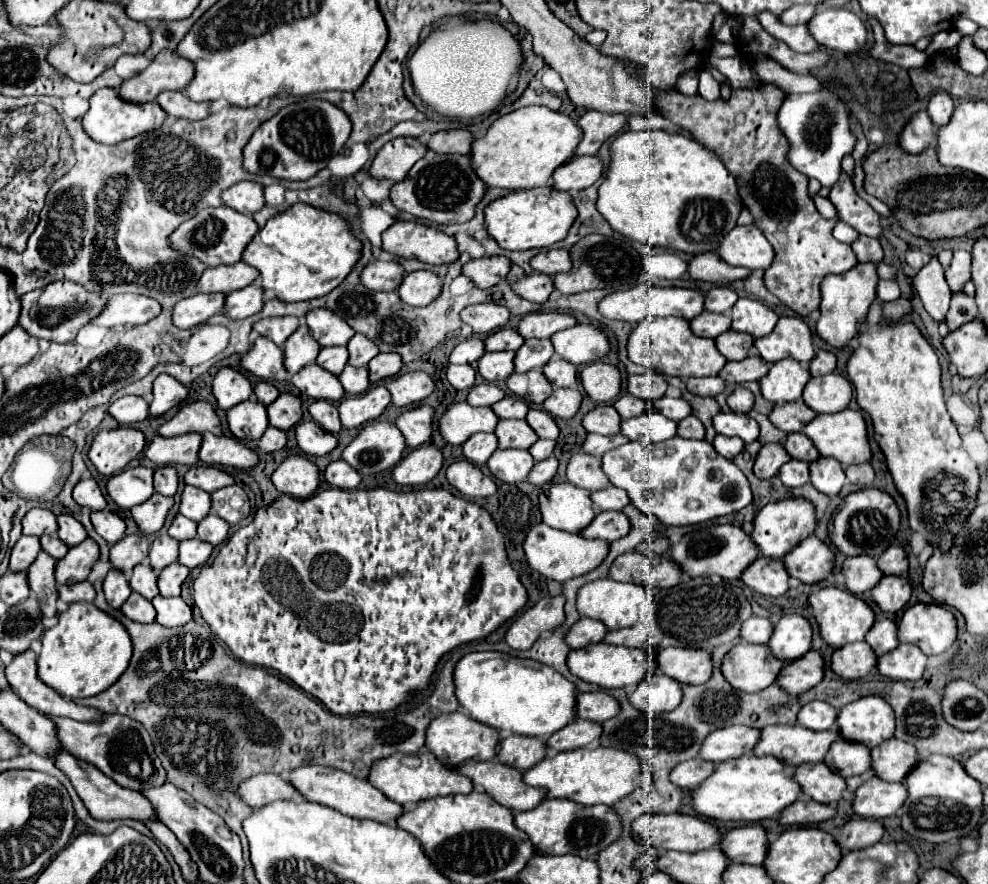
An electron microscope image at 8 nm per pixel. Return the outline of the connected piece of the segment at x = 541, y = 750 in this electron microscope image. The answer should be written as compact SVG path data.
M510 735L500 741L498 761L520 771L528 771L540 759L546 757L546 741L538 737L524 737L524 735Z

